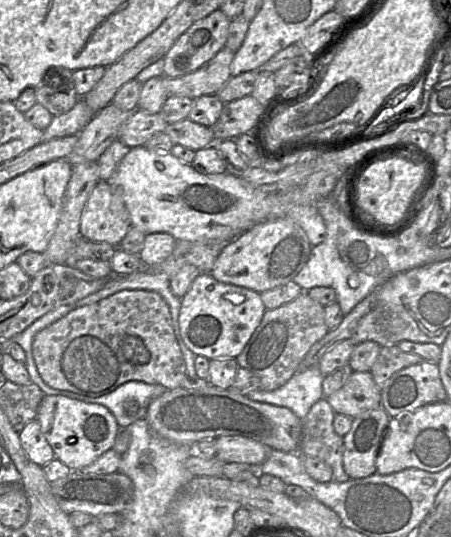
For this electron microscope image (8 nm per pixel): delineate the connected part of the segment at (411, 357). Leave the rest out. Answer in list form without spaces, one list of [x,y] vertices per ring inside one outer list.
[[[397,345],[381,347],[370,373],[379,389],[397,371],[424,361],[420,356],[401,351]]]

